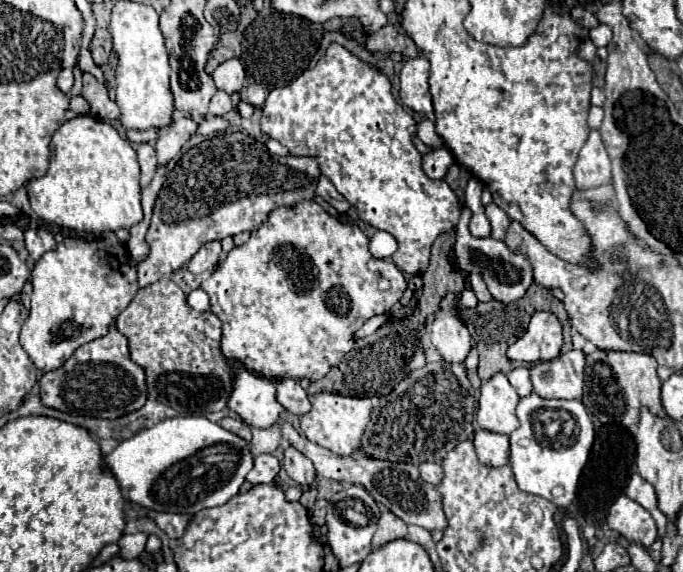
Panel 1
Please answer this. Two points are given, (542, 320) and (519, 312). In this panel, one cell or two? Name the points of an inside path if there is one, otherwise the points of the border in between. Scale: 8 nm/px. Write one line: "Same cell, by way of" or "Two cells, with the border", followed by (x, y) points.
Two cells, with the border (516, 364), (507, 357), (507, 349), (519, 337), (523, 336), (533, 313), (540, 310), (554, 313), (564, 325), (562, 328), (563, 340), (560, 355)

